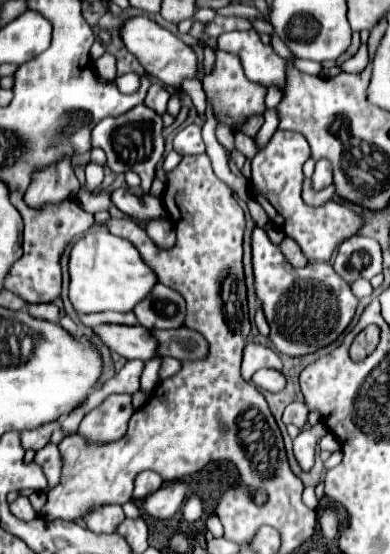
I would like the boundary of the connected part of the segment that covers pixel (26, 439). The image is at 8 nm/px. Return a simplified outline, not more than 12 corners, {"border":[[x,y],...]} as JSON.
{"border":[[45,425],[45,429],[33,429],[21,433],[21,447],[39,451],[47,445],[57,425]]}

